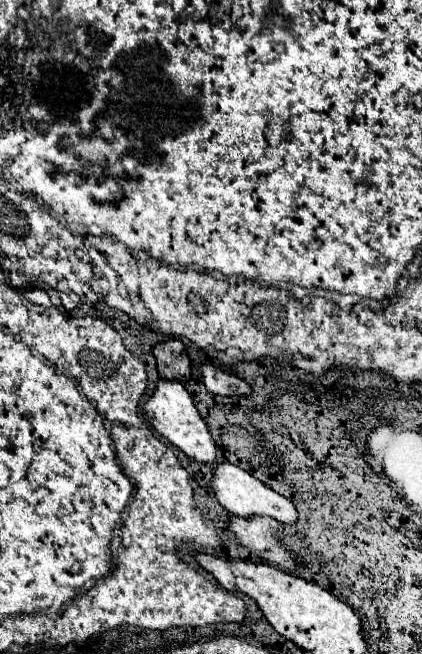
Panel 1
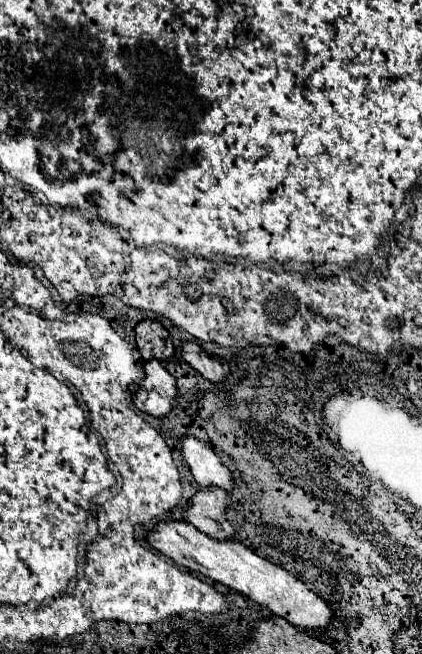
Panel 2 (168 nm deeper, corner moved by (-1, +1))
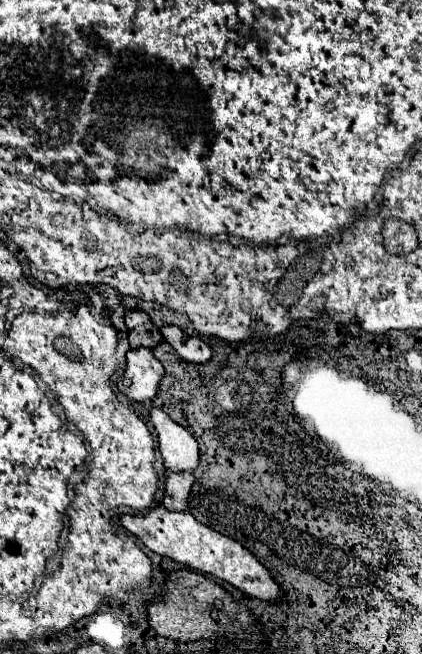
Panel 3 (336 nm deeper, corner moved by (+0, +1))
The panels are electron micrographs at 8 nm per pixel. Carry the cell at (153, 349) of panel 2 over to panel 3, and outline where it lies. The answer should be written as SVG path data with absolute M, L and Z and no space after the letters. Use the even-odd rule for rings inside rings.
M130 309L124 315L126 327L128 327L128 337L130 337L130 347L138 349L138 347L156 347L162 341L160 331L154 327L154 323L150 321L150 317L144 311L138 309Z

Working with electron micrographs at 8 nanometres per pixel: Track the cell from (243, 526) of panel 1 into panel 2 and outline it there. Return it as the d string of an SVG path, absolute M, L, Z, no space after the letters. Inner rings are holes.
M201 489L191 499L185 519L213 539L235 539L235 529L227 519L231 497L223 489Z

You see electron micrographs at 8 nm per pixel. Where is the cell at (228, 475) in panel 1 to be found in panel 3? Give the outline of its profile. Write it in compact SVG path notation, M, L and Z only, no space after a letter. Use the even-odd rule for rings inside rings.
M150 407L150 421L158 435L164 467L170 471L194 471L200 463L196 439L158 407Z

